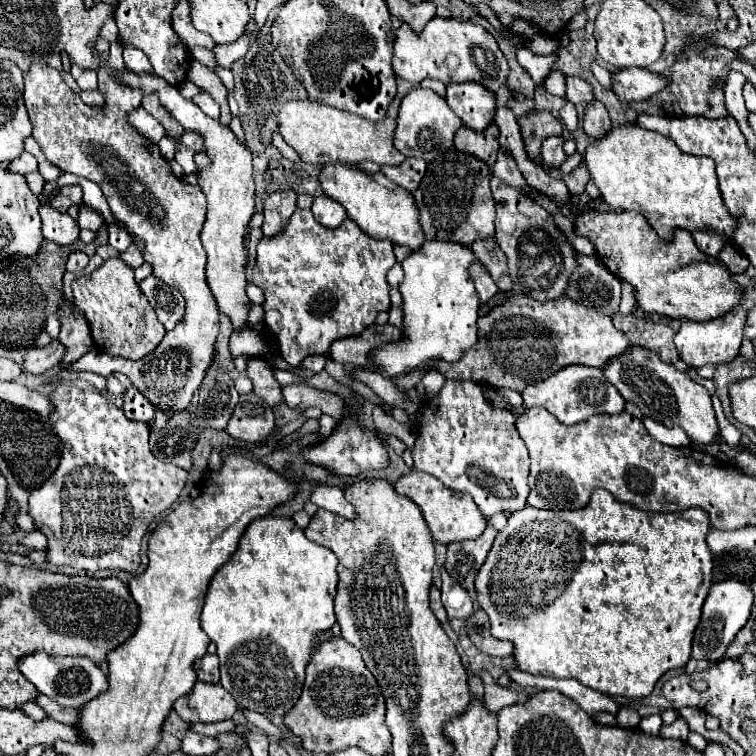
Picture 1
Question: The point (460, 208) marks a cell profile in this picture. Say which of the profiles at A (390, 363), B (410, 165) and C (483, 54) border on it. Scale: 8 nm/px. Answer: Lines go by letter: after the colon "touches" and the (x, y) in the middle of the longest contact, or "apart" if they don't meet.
A: touches (449, 240)
B: touches (421, 178)
C: apart

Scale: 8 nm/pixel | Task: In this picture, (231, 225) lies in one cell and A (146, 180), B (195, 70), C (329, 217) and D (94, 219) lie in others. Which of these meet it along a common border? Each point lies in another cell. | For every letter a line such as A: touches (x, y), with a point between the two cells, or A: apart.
A: touches (205, 250)
B: touches (222, 123)
C: apart
D: apart

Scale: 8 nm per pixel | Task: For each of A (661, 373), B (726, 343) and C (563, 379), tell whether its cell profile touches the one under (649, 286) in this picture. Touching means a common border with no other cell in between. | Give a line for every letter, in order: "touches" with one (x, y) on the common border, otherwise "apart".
A: apart
B: touches (713, 318)
C: apart

